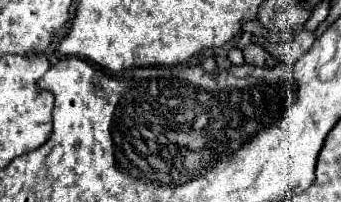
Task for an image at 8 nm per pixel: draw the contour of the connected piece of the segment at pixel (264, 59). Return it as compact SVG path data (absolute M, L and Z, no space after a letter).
M250 44L244 48L244 60L246 60L246 64L258 66L258 68L272 68L274 66L274 58L262 46L256 46L256 44Z

